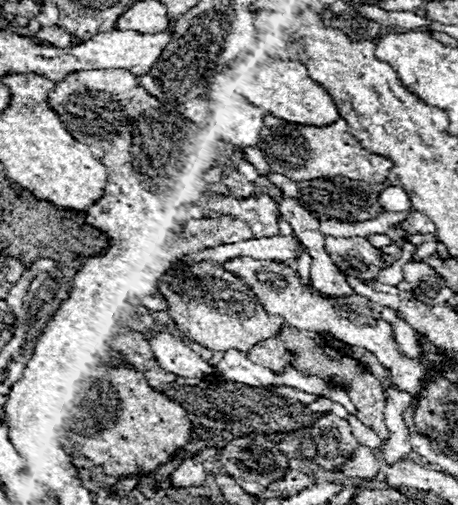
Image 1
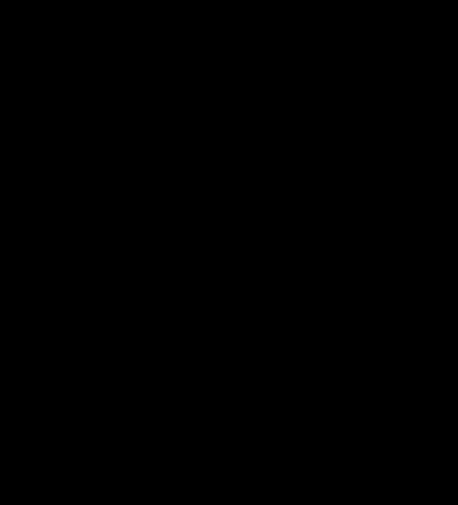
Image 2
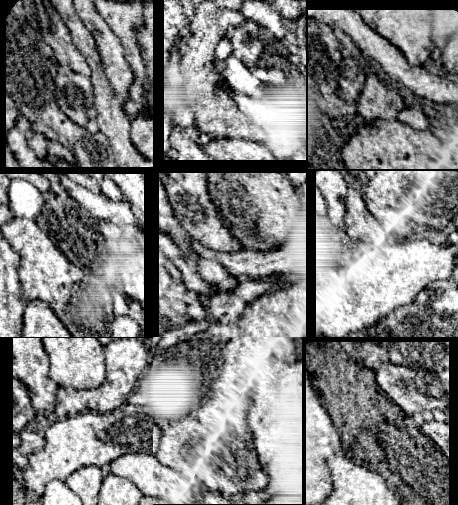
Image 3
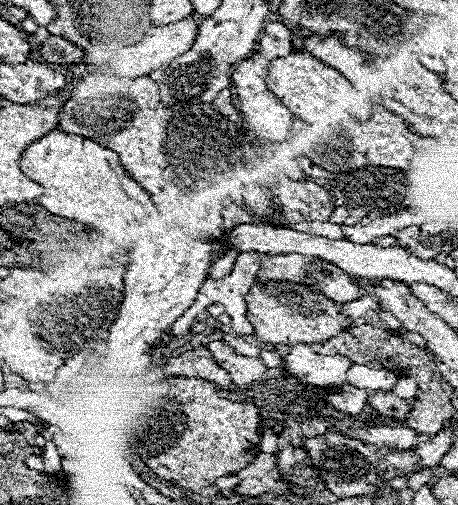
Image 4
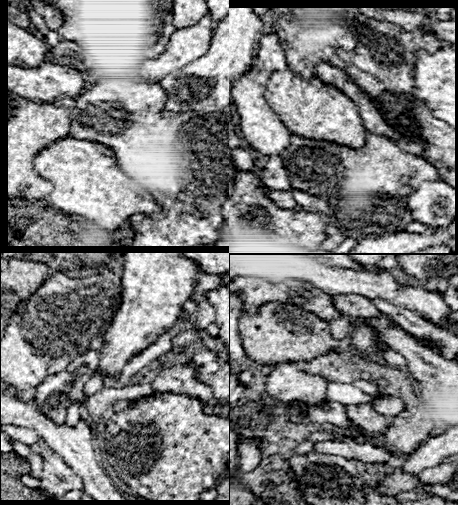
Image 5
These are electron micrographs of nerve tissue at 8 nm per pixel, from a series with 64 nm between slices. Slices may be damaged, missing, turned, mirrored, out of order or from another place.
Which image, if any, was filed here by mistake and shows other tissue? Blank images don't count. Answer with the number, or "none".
none

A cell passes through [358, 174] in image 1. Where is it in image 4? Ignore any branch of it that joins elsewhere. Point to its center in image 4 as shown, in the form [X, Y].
[334, 141]

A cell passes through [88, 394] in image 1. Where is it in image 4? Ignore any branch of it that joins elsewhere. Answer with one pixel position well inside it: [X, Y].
[181, 428]

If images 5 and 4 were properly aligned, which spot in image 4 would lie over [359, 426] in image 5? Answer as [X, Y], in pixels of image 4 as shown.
[375, 410]

